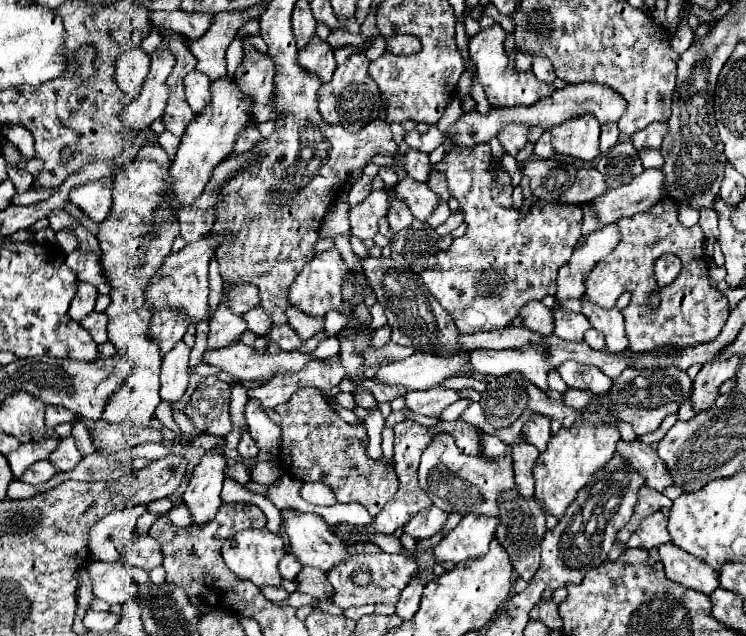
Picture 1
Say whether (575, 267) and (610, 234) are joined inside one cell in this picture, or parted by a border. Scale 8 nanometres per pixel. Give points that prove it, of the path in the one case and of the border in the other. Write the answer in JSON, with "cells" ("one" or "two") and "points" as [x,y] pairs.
{"cells":"one","points":[[592,251]]}

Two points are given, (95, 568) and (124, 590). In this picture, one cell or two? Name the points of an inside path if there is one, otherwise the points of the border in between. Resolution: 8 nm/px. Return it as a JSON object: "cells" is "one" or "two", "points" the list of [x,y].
{"cells":"one","points":[[110,569]]}

